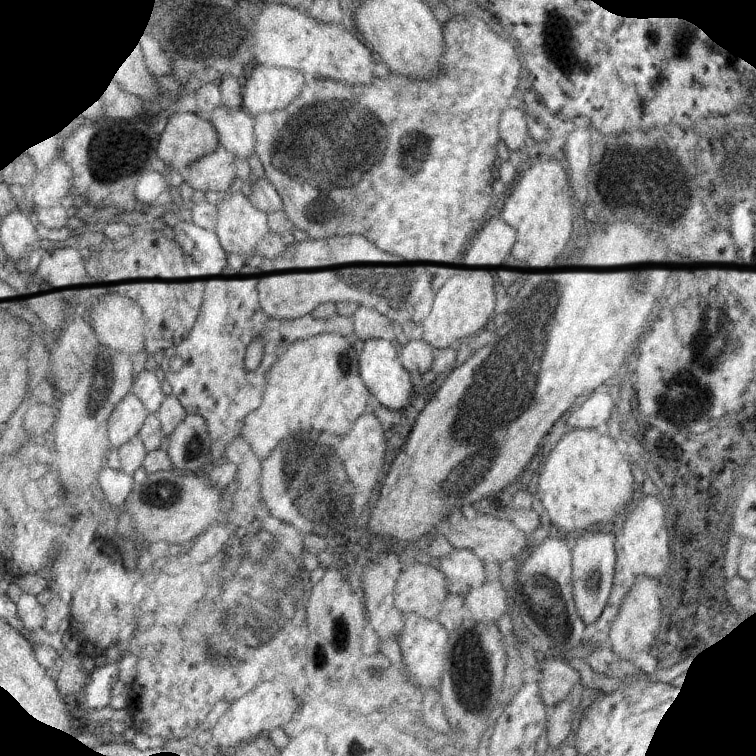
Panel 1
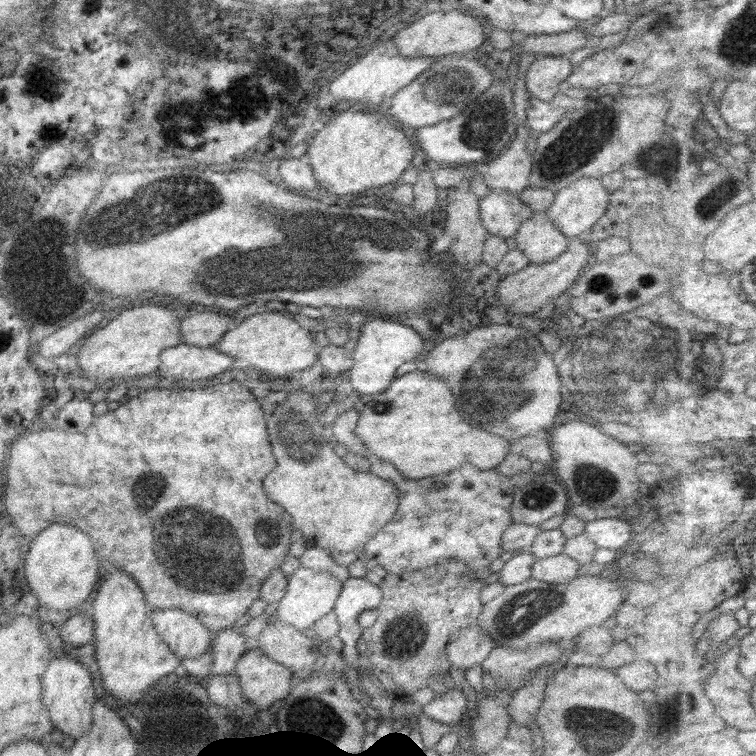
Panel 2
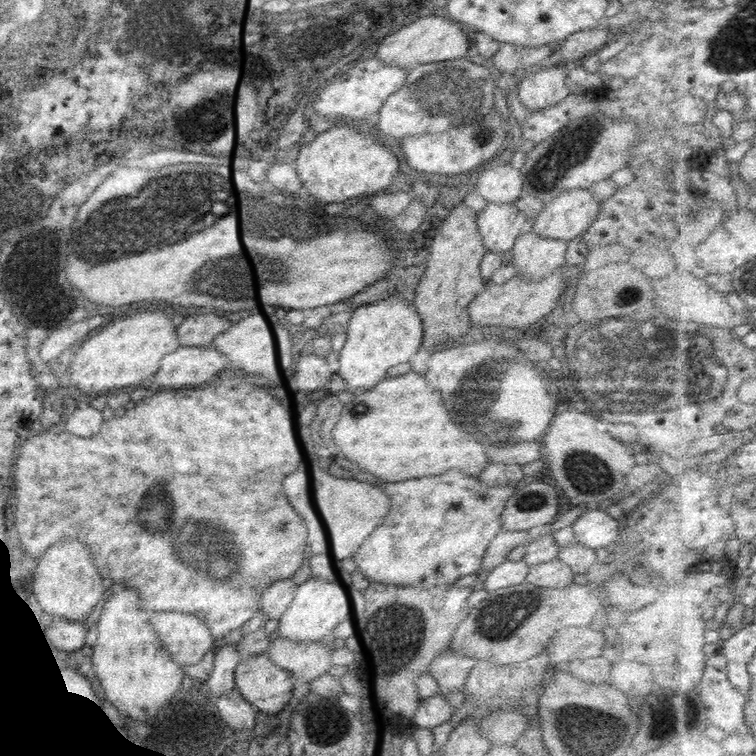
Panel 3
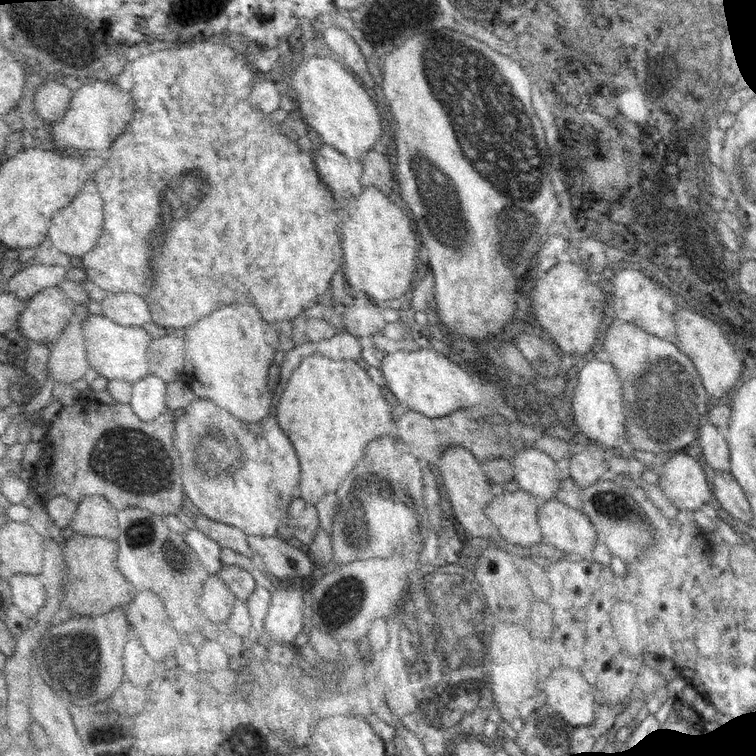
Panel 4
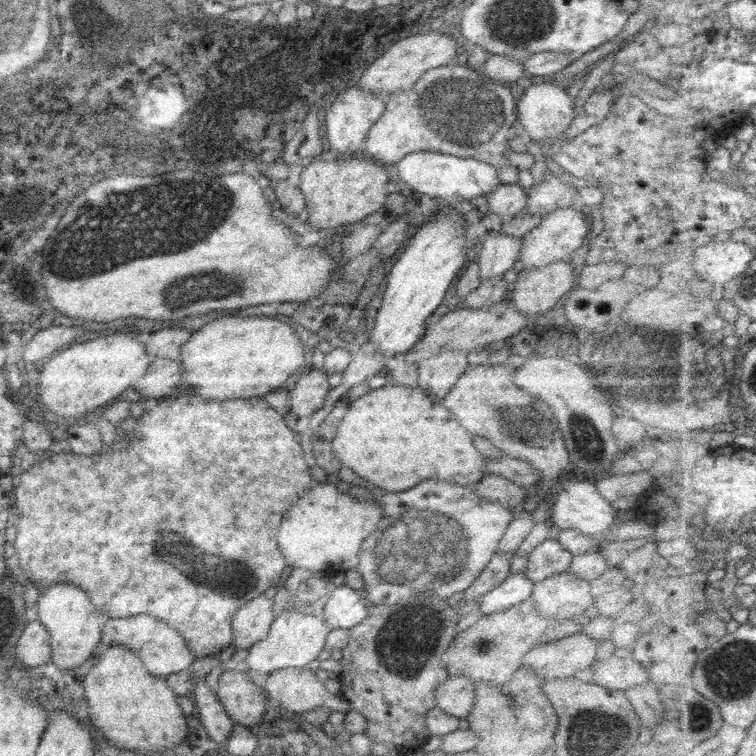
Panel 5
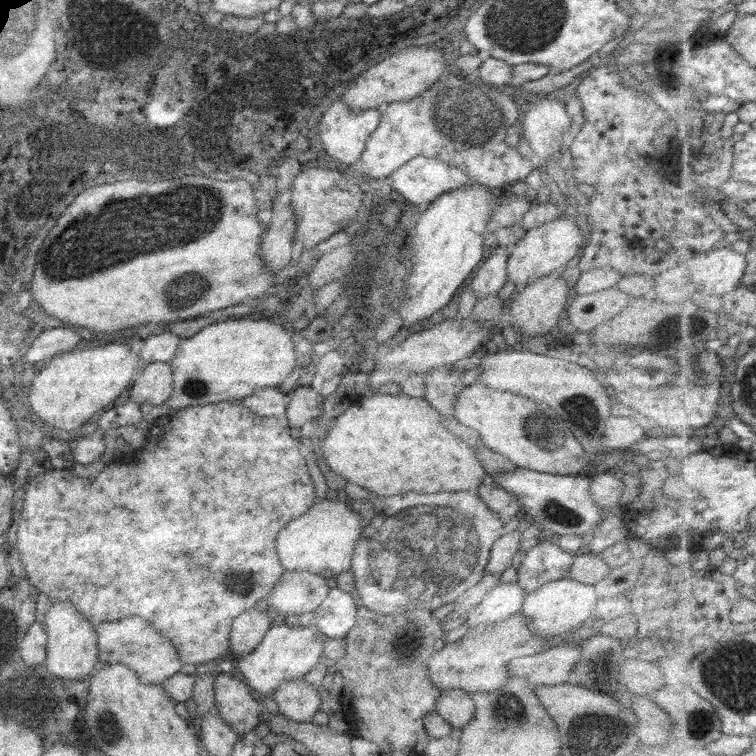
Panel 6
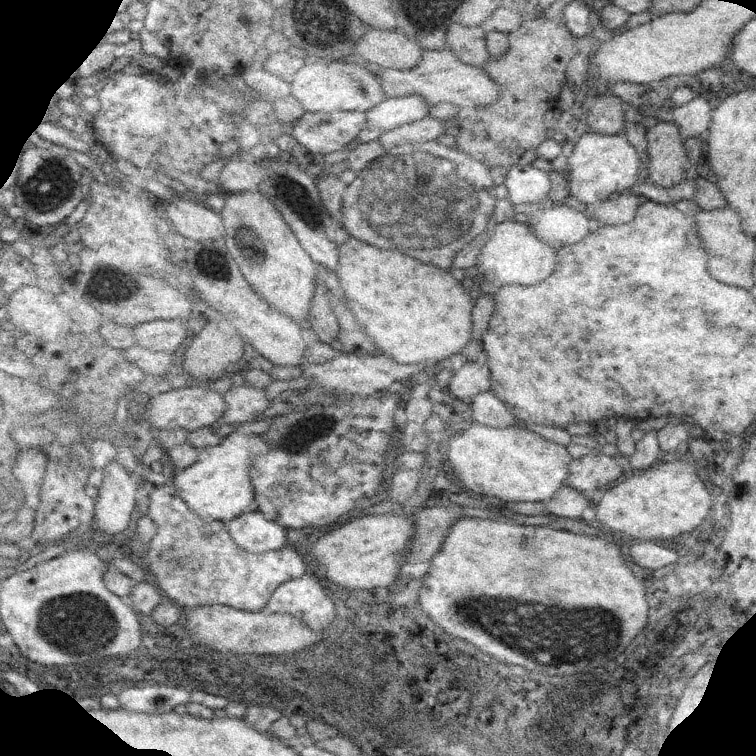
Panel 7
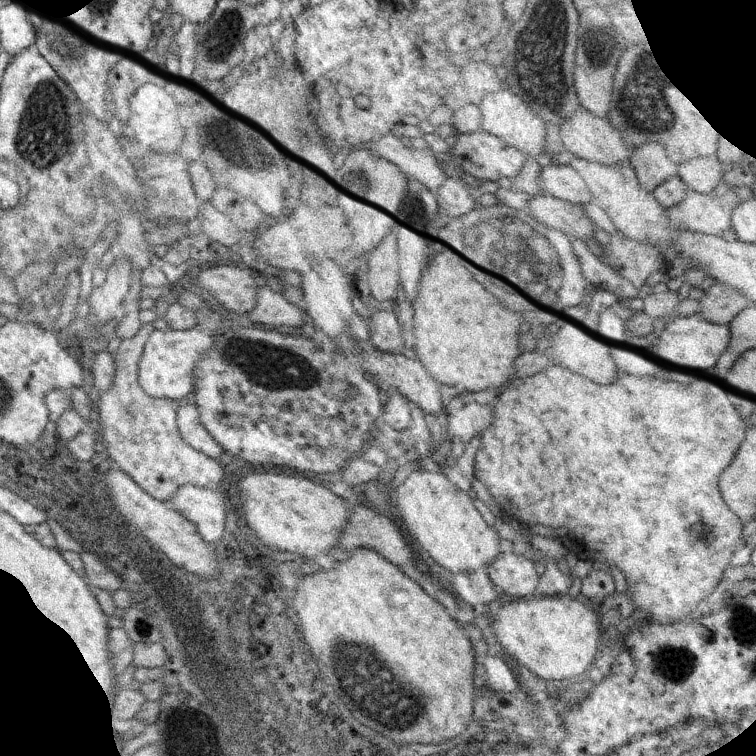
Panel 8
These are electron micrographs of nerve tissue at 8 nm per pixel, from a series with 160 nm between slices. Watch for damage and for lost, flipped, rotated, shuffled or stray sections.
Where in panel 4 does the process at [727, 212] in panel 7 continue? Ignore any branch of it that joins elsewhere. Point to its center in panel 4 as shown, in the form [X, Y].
[73, 230]

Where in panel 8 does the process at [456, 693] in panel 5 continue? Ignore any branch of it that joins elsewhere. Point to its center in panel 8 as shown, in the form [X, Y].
[653, 167]

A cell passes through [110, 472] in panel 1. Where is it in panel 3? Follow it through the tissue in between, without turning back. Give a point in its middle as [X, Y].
[593, 529]

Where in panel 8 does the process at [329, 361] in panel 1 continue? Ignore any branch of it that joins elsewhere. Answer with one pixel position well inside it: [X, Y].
[466, 341]

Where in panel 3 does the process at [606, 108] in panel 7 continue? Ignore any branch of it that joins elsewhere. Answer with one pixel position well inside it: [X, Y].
[305, 661]

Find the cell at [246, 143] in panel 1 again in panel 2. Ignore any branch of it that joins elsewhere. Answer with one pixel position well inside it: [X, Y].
[227, 646]

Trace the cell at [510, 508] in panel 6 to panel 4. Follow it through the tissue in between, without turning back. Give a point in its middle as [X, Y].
[303, 518]

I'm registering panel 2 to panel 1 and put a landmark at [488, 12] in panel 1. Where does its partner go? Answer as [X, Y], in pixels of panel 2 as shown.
[0, 486]

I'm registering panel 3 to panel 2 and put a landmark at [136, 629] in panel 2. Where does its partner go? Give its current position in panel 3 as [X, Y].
[142, 628]

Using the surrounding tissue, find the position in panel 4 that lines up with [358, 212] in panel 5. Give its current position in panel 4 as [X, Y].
[536, 325]

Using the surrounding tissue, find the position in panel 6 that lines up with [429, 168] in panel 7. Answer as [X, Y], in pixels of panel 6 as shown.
[430, 588]

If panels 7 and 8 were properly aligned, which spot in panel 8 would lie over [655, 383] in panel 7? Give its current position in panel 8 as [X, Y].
[604, 537]

